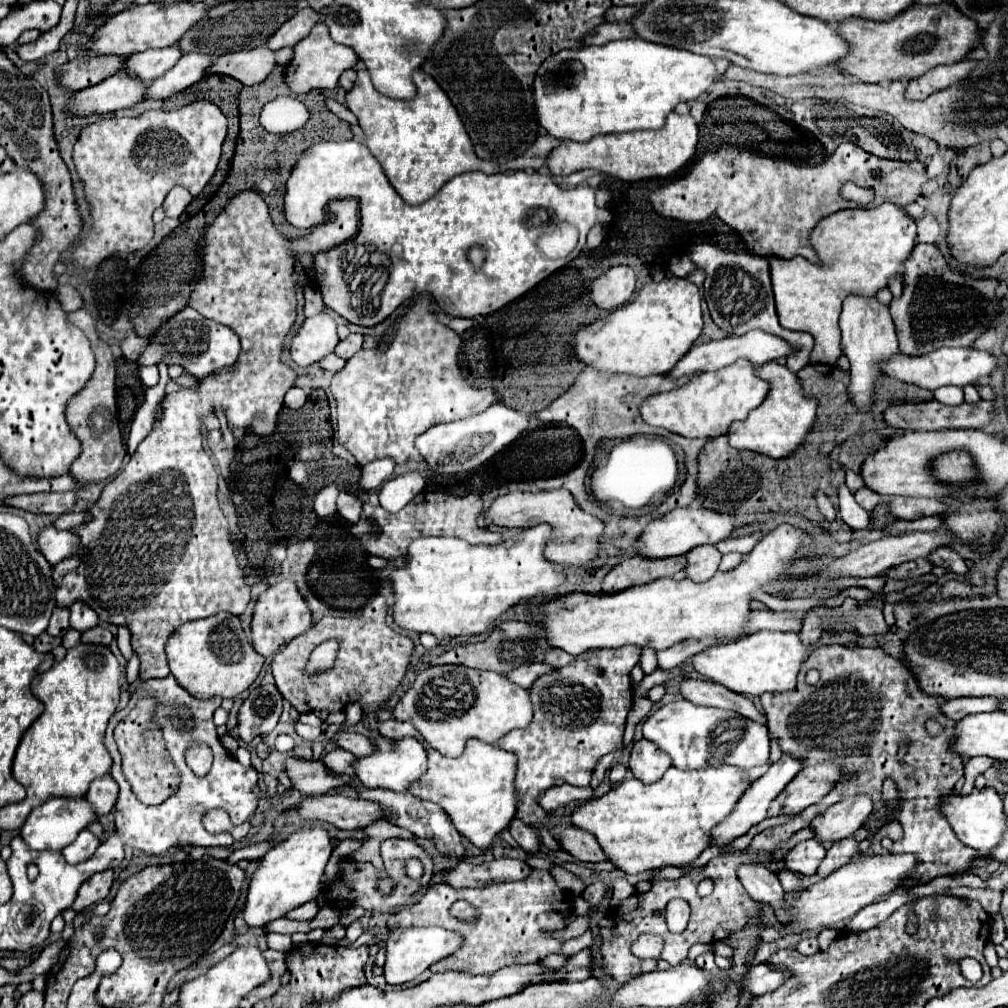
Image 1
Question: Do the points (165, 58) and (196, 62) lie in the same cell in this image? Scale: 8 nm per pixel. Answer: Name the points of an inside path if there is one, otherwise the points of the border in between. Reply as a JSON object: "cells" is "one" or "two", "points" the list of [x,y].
{"cells":"two","points":[[149,82],[167,73],[184,54]]}

